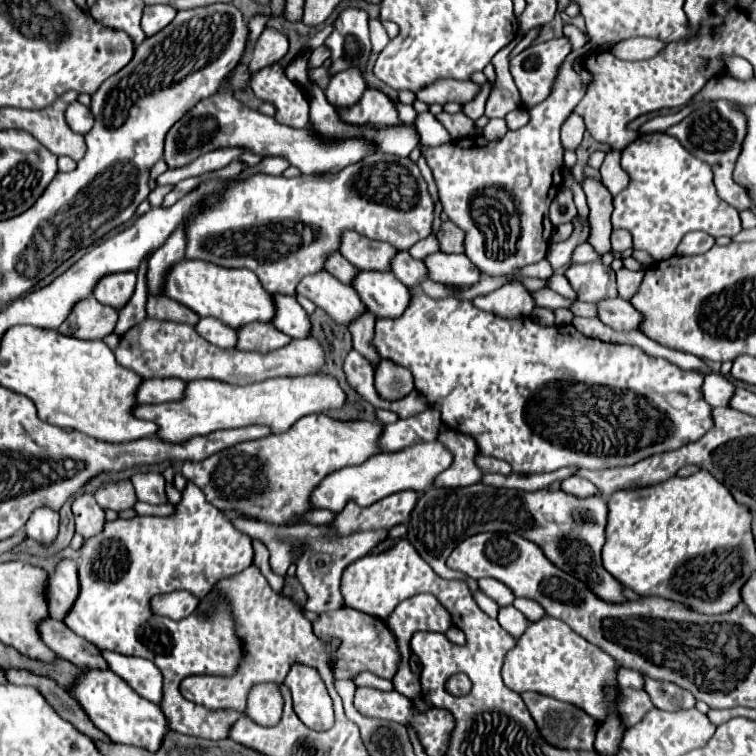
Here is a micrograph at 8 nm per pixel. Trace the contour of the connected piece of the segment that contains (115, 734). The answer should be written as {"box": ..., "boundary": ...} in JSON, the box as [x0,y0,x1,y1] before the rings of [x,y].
{"box":[72,671,168,751],"boundary":[[[82,671],[82,675],[78,675],[78,683],[74,683],[72,687],[72,695],[80,703],[84,713],[90,717],[90,721],[116,743],[128,743],[148,751],[156,751],[168,731],[168,721],[158,709],[158,705],[142,699],[124,679],[120,679],[112,671]]]}

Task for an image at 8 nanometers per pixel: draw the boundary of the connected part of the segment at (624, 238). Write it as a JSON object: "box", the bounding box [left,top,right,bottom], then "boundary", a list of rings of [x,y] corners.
{"box":[612,229,632,253],"boundary":[[[626,229],[612,231],[612,251],[622,253],[622,251],[626,251],[630,247],[632,247],[632,235]]]}

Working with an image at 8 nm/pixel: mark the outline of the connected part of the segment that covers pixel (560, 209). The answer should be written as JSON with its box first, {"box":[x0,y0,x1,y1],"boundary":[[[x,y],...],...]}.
{"box":[550,189,576,225],"boundary":[[[560,189],[556,199],[550,205],[550,221],[552,225],[562,225],[562,223],[570,223],[576,217],[576,205],[572,199],[572,191],[570,189]]]}

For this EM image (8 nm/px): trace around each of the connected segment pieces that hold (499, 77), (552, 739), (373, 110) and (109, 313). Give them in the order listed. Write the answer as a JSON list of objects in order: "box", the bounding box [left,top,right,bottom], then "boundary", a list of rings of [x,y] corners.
[{"box":[484,35,522,119],"boundary":[[[518,35],[516,39],[512,39],[504,49],[500,49],[494,59],[492,59],[492,65],[494,65],[494,71],[496,71],[496,79],[494,79],[494,87],[490,91],[490,97],[486,101],[486,111],[484,115],[488,119],[494,119],[494,117],[506,117],[512,109],[518,109],[520,107],[520,95],[518,95],[518,89],[514,87],[514,81],[512,81],[512,75],[508,71],[508,61],[510,61],[510,53],[512,49],[518,45],[522,37]]]},{"box":[522,693,598,751],"boundary":[[[522,693],[522,699],[524,699],[528,711],[532,713],[542,737],[550,745],[560,747],[560,749],[576,749],[576,751],[578,749],[588,749],[588,751],[594,749],[594,735],[596,735],[598,723],[596,723],[596,719],[586,715],[586,711],[582,711],[570,703],[558,701],[554,697],[538,695],[538,693]]]},{"box":[338,89,402,125],"boundary":[[[366,89],[362,99],[354,107],[338,113],[346,123],[358,123],[358,125],[366,125],[366,123],[400,125],[402,123],[396,115],[396,107],[392,105],[392,101],[384,93],[372,89]]]},{"box":[58,297,118,339],"boundary":[[[86,297],[72,307],[58,331],[76,339],[104,339],[114,331],[116,319],[118,311],[98,303],[94,297]]]}]

